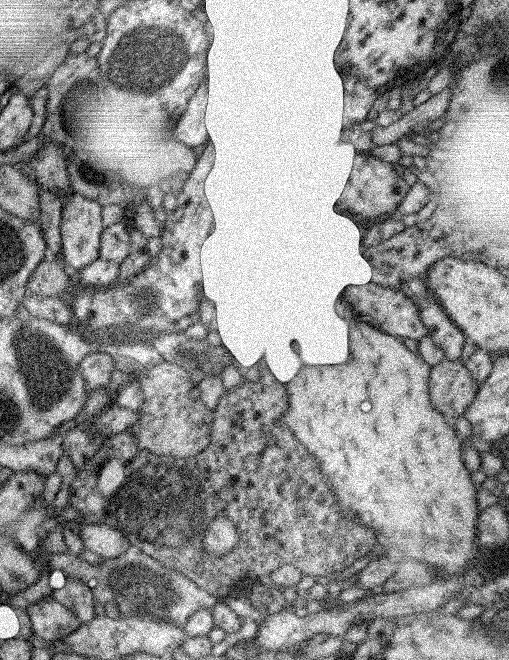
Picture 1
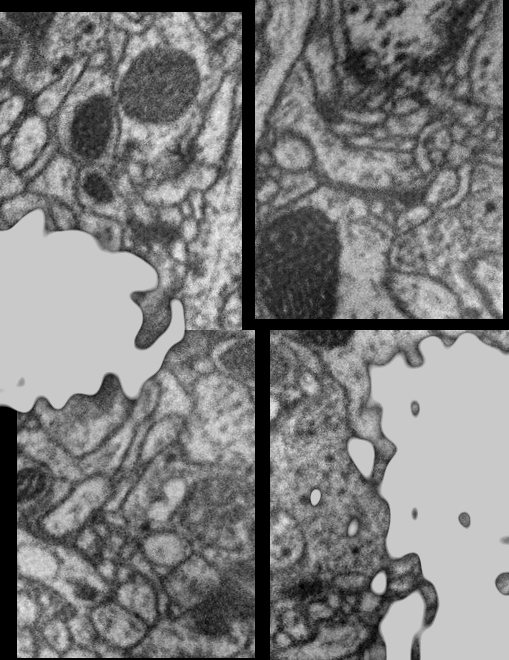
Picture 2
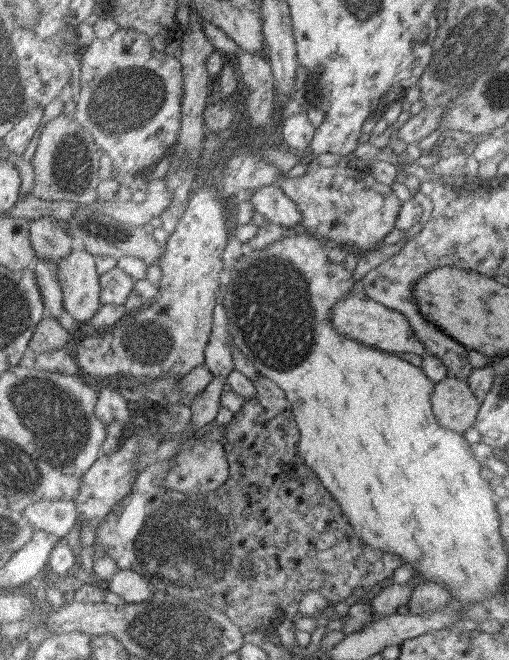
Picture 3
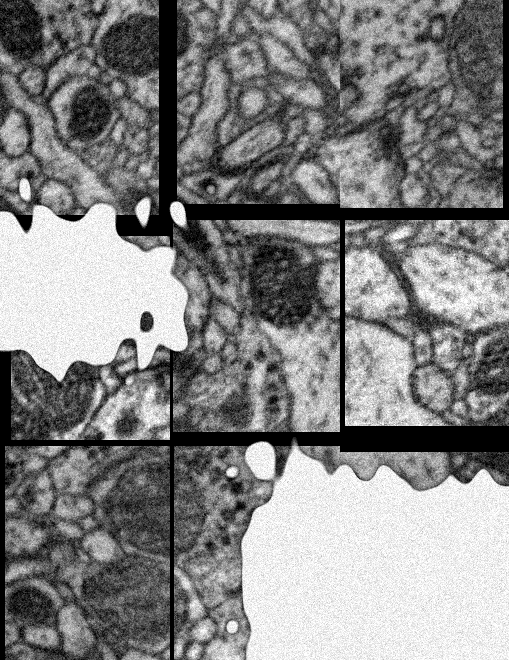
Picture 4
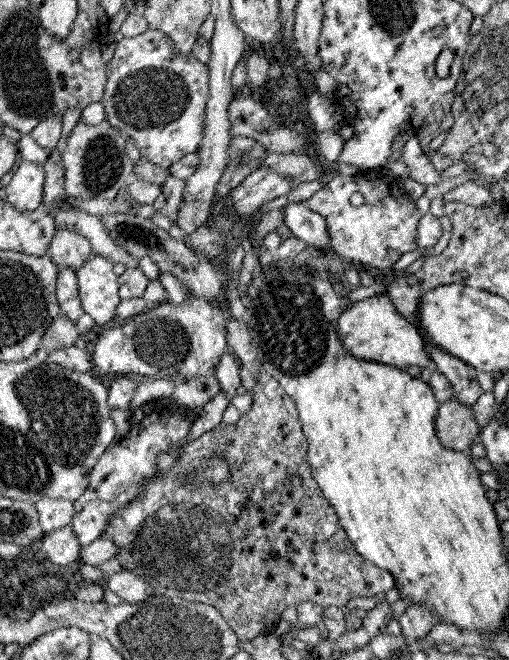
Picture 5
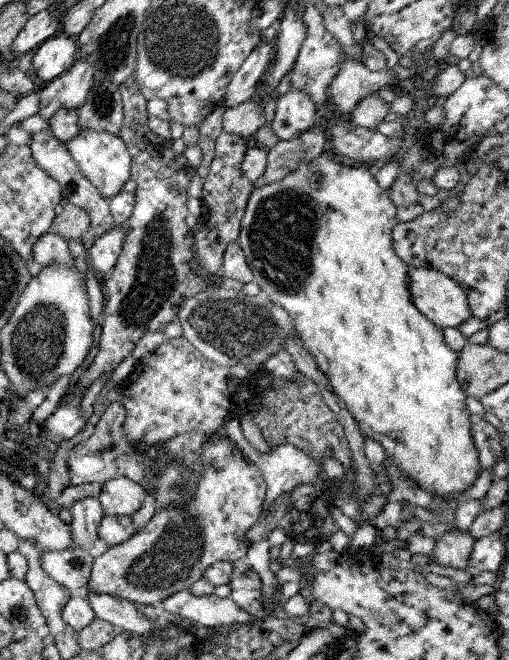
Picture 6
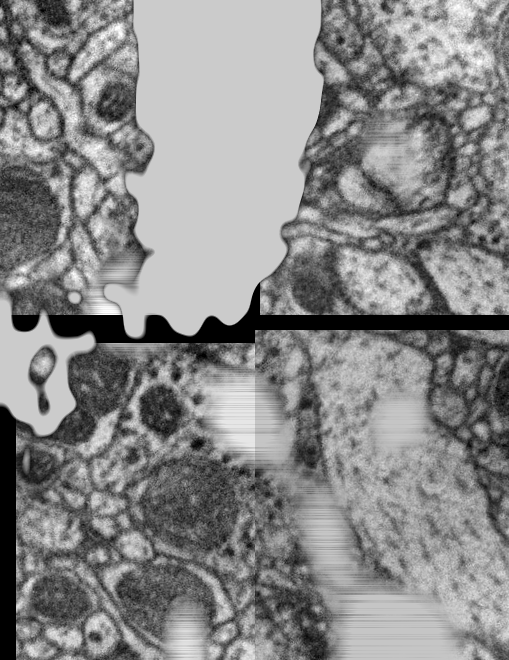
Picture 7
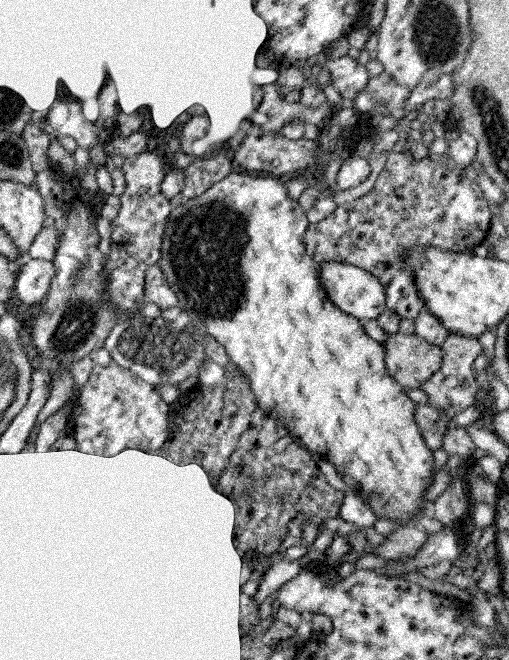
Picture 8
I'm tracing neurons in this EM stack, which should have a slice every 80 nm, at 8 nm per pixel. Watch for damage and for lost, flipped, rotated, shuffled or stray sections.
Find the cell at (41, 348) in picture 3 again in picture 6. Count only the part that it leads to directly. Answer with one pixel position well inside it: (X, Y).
(71, 223)

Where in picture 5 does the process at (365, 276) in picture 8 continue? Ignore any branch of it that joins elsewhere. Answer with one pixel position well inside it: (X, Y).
(370, 330)

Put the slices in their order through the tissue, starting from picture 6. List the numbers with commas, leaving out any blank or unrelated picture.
6, 8, 2, 1, 3, 5, 4, 7

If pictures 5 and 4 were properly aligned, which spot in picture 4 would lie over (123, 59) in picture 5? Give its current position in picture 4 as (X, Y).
(112, 7)

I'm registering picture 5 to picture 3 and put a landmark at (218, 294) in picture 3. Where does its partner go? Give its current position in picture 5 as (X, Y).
(229, 300)

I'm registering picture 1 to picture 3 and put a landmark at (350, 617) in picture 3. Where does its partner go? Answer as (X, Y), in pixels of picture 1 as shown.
(323, 592)

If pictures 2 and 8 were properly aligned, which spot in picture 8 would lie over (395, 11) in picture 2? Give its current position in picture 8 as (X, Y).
(304, 0)

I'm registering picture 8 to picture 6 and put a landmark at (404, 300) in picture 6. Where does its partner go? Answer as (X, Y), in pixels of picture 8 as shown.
(328, 300)

